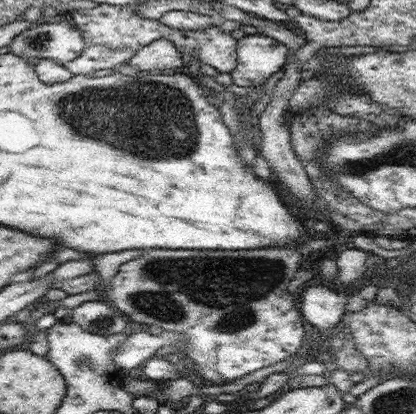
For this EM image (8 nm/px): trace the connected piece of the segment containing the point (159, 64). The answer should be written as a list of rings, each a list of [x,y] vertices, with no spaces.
[[[158,38],[134,53],[130,66],[137,71],[162,72],[178,68],[182,65],[183,59],[173,42],[166,38]]]

